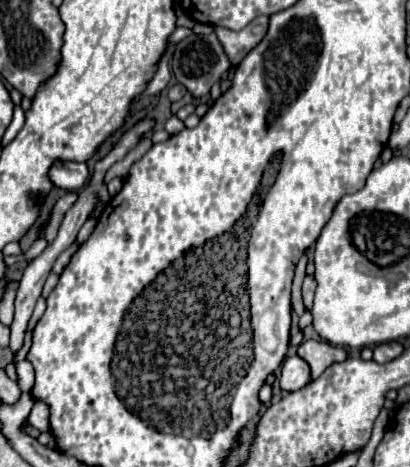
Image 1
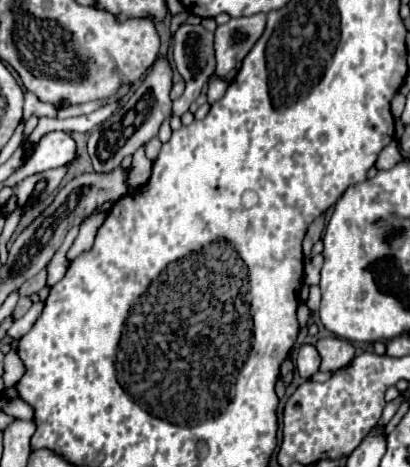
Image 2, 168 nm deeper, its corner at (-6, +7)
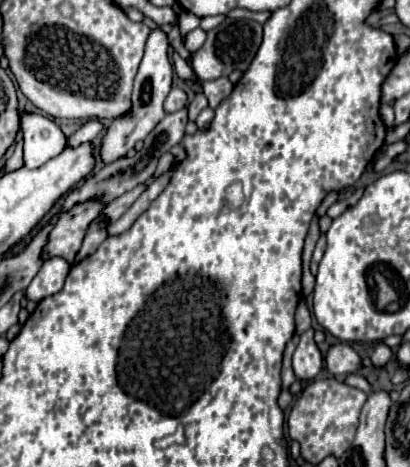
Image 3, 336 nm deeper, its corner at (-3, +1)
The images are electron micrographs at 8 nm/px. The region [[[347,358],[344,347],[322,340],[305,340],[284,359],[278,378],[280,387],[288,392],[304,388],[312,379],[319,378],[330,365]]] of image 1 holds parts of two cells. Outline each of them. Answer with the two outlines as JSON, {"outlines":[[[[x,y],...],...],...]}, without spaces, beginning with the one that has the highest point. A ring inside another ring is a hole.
{"outlines":[[[[314,339],[301,342],[301,345],[294,350],[294,353],[309,364],[312,379],[319,378],[330,365],[348,358],[348,353],[344,347],[334,346],[330,342]]],[[[295,353],[289,354],[284,359],[280,370],[278,380],[282,390],[293,392],[304,388],[308,382],[312,381],[309,364]]]]}

